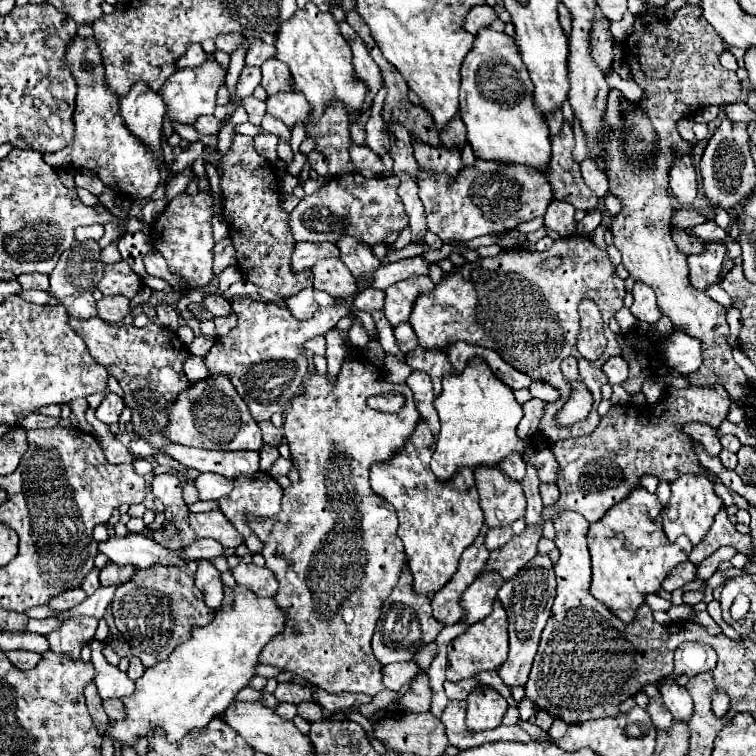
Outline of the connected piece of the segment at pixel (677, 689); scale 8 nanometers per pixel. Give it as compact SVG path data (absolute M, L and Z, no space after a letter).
M664 679L658 685L664 705L670 709L674 719L690 719L692 715L692 697L686 687L678 685L674 679Z

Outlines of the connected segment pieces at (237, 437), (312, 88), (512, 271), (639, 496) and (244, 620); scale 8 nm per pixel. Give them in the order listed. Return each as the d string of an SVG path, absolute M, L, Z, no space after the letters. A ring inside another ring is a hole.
M226 375L208 377L198 383L192 383L174 401L170 401L168 423L162 429L162 435L172 443L210 451L260 451L264 443L258 423L252 419L246 403Z
M312 1L304 9L298 9L288 23L280 25L276 31L276 59L290 67L292 87L304 93L306 101L312 105L312 121L324 113L324 107L338 97L350 111L360 109L366 97L366 89L352 77L352 53L350 45L344 41L340 27L332 13L320 11Z
M582 235L556 239L554 245L544 253L528 251L524 247L504 249L496 257L480 259L474 265L454 267L454 271L444 273L440 283L436 283L430 293L418 297L420 299L416 299L410 315L410 325L416 331L422 347L444 349L456 341L470 341L472 345L494 349L506 363L518 371L524 371L526 375L532 375L534 381L544 381L560 389L564 401L570 397L570 383L562 375L560 363L566 357L574 357L578 361L580 379L584 379L582 383L592 391L594 409L582 423L558 425L554 415L564 403L562 399L558 403L548 403L540 421L536 443L538 449L544 449L548 443L566 437L582 437L598 427L600 417L596 415L596 405L600 403L600 387L606 383L602 365L612 355L620 355L616 335L608 329L608 319L622 309L622 301L626 297L626 283L616 275L616 267L610 263L606 249L596 247L588 237ZM550 257L560 257L562 263L556 269L544 267L544 261ZM584 297L594 299L594 303L600 307L604 333L608 339L608 355L602 355L594 363L582 359L576 351L576 337L580 333L578 303Z
M638 485L624 503L610 507L600 521L590 525L588 531L588 549L592 555L590 593L624 621L634 619L636 607L644 603L644 595L658 591L664 575L668 575L676 563L686 561L692 551L688 537L678 537L674 543L668 541L662 529L660 511L660 499Z
M242 585L236 587L224 587L224 601L220 609L216 609L214 619L204 627L194 627L190 641L180 643L168 659L160 661L158 665L146 669L146 673L136 681L136 689L132 695L124 697L124 707L128 713L128 719L114 721L114 727L106 733L112 741L118 739L122 745L136 745L138 735L148 735L152 727L162 727L168 733L168 741L180 741L188 731L202 729L210 723L212 717L222 715L222 711L228 709L228 705L234 701L236 693L250 685L250 679L256 675L256 665L260 651L266 643L270 643L276 635L280 635L286 627L286 613L278 607L276 599L272 597L258 597L252 589L246 589Z

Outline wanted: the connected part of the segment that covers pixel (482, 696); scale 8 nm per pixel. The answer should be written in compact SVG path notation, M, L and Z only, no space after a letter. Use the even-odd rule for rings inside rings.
M480 685L476 691L468 695L468 715L466 723L472 731L484 731L484 729L496 729L502 723L502 717L506 713L506 699L488 685Z

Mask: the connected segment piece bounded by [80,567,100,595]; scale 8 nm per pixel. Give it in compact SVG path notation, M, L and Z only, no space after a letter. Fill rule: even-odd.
M96 567L84 577L84 581L82 581L80 587L86 591L86 595L92 595L92 593L100 587L100 581L98 581L98 569L96 569Z

